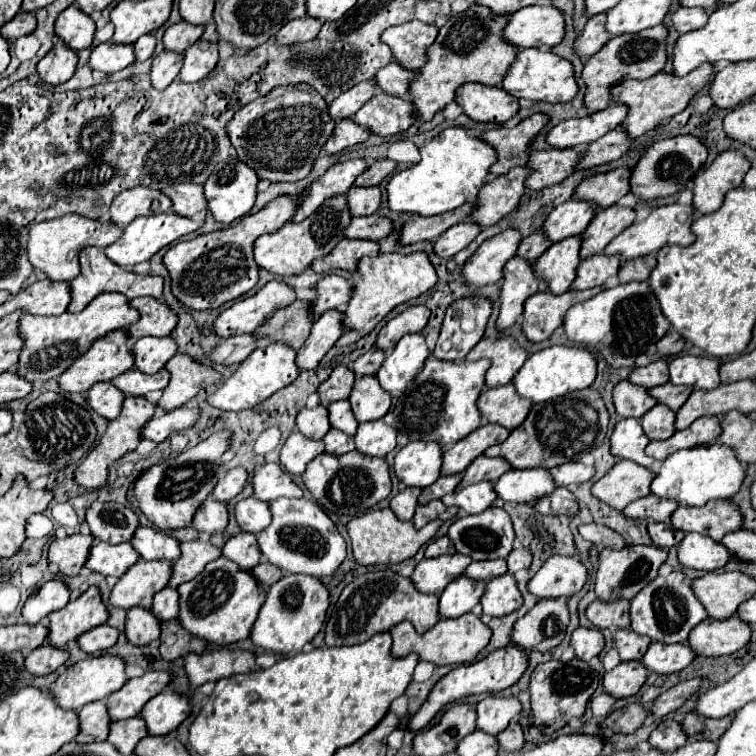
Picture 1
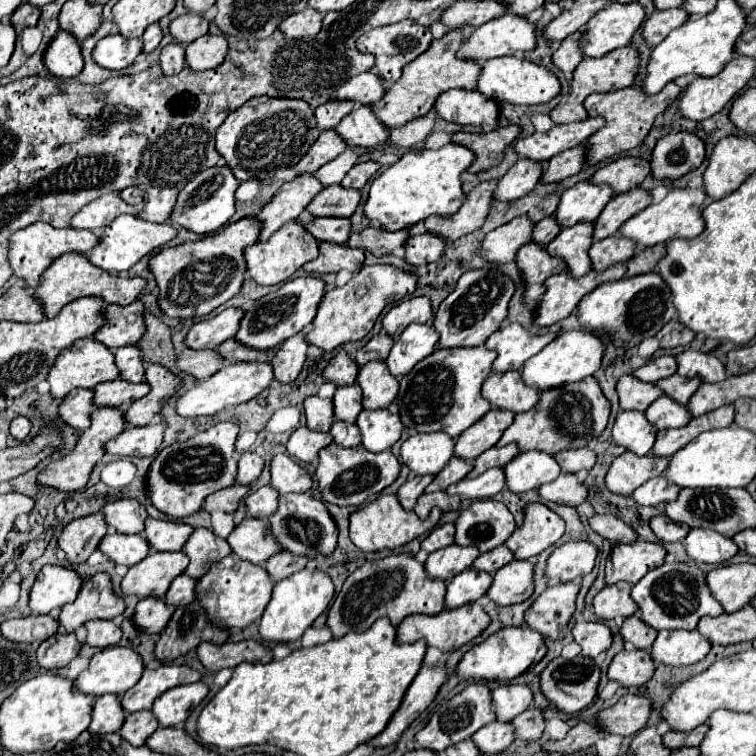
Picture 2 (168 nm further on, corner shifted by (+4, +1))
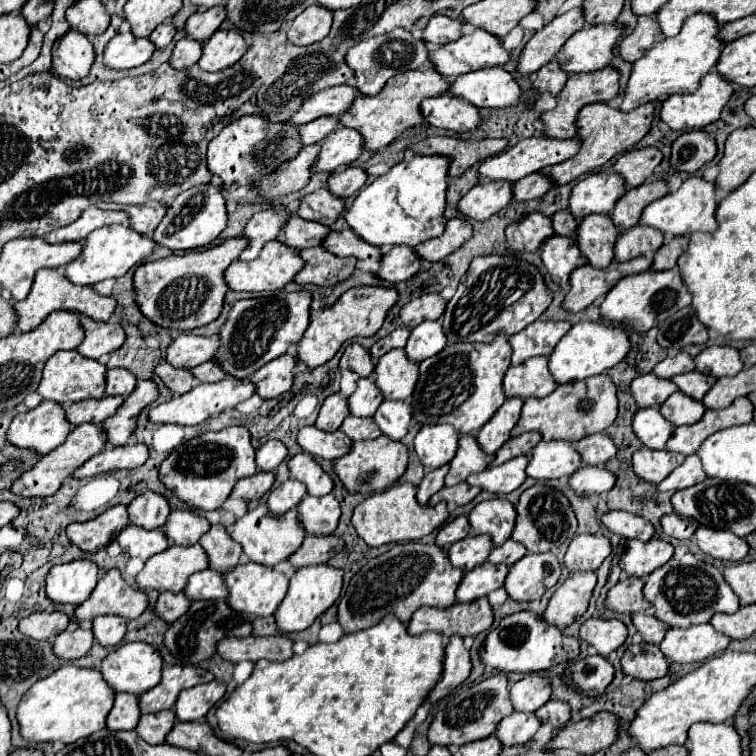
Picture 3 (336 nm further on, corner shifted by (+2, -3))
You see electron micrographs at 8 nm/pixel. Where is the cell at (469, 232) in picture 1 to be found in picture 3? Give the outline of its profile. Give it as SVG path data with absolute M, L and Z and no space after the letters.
M394 246L382 256L376 276L380 280L398 284L412 278L418 270L420 262L418 258L414 258L414 250L410 250L410 246Z

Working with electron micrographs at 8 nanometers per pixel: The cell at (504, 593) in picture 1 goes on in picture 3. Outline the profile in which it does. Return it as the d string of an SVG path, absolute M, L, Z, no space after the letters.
M554 552L526 554L506 576L506 592L512 600L536 600L560 578L560 562Z

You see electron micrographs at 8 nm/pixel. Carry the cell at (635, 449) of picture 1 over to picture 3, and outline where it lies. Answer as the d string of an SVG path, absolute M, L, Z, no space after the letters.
M640 408L634 414L634 434L646 448L662 450L674 432L674 424L666 420L658 408Z

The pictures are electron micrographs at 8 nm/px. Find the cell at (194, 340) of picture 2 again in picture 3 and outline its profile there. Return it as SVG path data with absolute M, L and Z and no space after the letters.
M180 334L176 340L170 342L166 348L166 362L174 368L194 368L202 362L208 362L218 350L218 336L194 336L194 334Z

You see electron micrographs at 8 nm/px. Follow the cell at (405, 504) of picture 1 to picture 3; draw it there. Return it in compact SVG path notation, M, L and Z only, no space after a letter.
M440 466L440 468L436 468L436 470L430 470L430 472L424 476L424 480L422 480L420 486L418 486L418 494L416 494L416 498L418 498L420 504L428 504L430 496L436 494L436 492L444 486L444 476L446 476L448 468L450 468L450 466Z

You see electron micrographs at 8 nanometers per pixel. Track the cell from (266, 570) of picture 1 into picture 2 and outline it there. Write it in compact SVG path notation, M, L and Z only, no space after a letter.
M276 552L266 564L264 570L268 572L272 582L280 582L288 576L292 576L292 572L298 572L306 566L308 558L294 558L292 554L284 554L284 552Z

